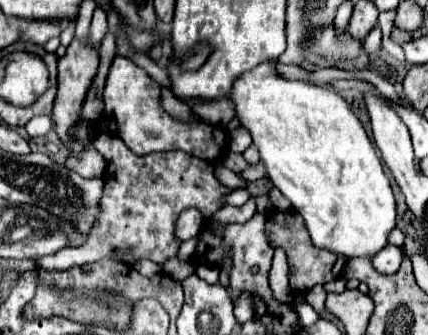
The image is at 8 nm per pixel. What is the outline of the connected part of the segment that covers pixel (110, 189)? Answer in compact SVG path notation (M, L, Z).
M99 134L93 140L95 148L105 156L105 182L99 202L99 214L95 216L89 240L73 250L63 250L53 256L37 260L37 268L43 270L65 270L101 258L111 258L113 248L133 248L133 260L149 258L157 264L163 264L171 258L177 258L181 240L177 238L177 218L185 208L197 206L199 210L219 210L223 206L221 196L227 192L223 184L213 174L213 168L191 154L173 150L173 152L153 152L147 156L133 154L121 138L115 134Z

